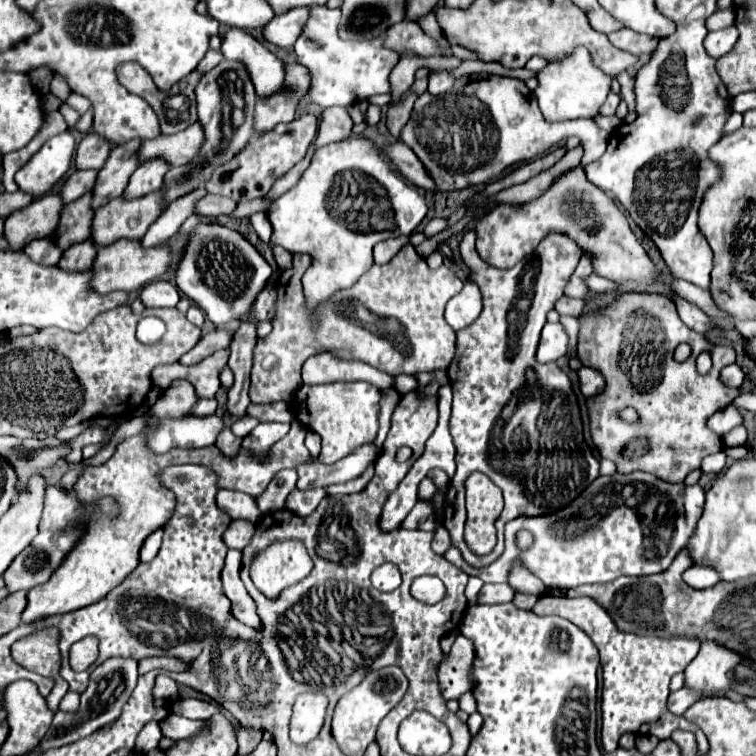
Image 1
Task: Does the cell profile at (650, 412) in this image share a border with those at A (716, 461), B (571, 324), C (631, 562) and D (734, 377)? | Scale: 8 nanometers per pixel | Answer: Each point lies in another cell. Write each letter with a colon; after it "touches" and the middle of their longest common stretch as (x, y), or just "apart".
A: touches (709, 454)
B: touches (578, 333)
C: touches (651, 473)
D: touches (722, 381)

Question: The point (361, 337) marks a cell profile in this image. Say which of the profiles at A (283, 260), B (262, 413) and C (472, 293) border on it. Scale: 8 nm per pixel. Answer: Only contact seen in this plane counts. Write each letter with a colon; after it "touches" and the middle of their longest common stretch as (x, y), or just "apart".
A: touches (288, 267)
B: touches (279, 401)
C: touches (445, 307)

